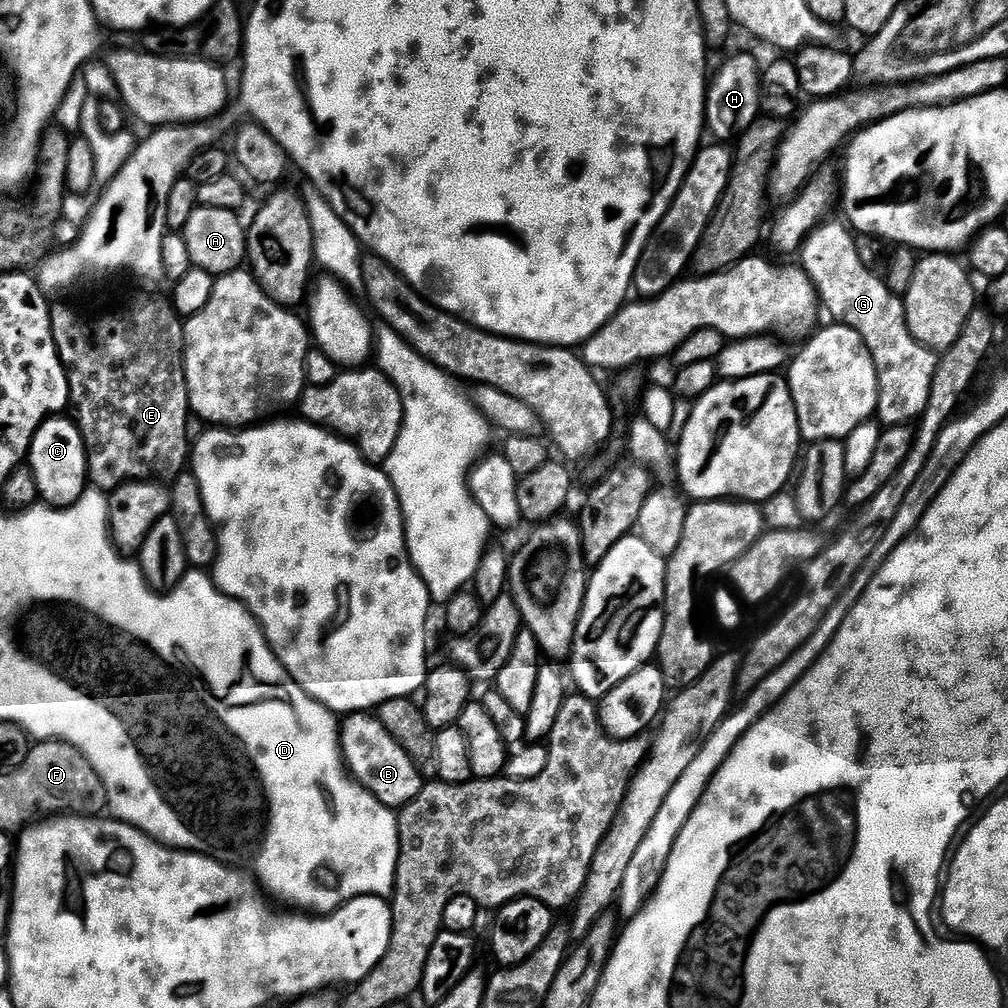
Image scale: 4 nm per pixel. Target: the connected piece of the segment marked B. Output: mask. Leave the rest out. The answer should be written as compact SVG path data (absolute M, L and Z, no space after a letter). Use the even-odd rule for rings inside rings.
M353 712L343 717L340 724L340 755L343 756L352 779L388 808L399 810L420 793L421 769L408 757L406 750L398 746L390 730L386 730L386 726L382 726L375 715Z

